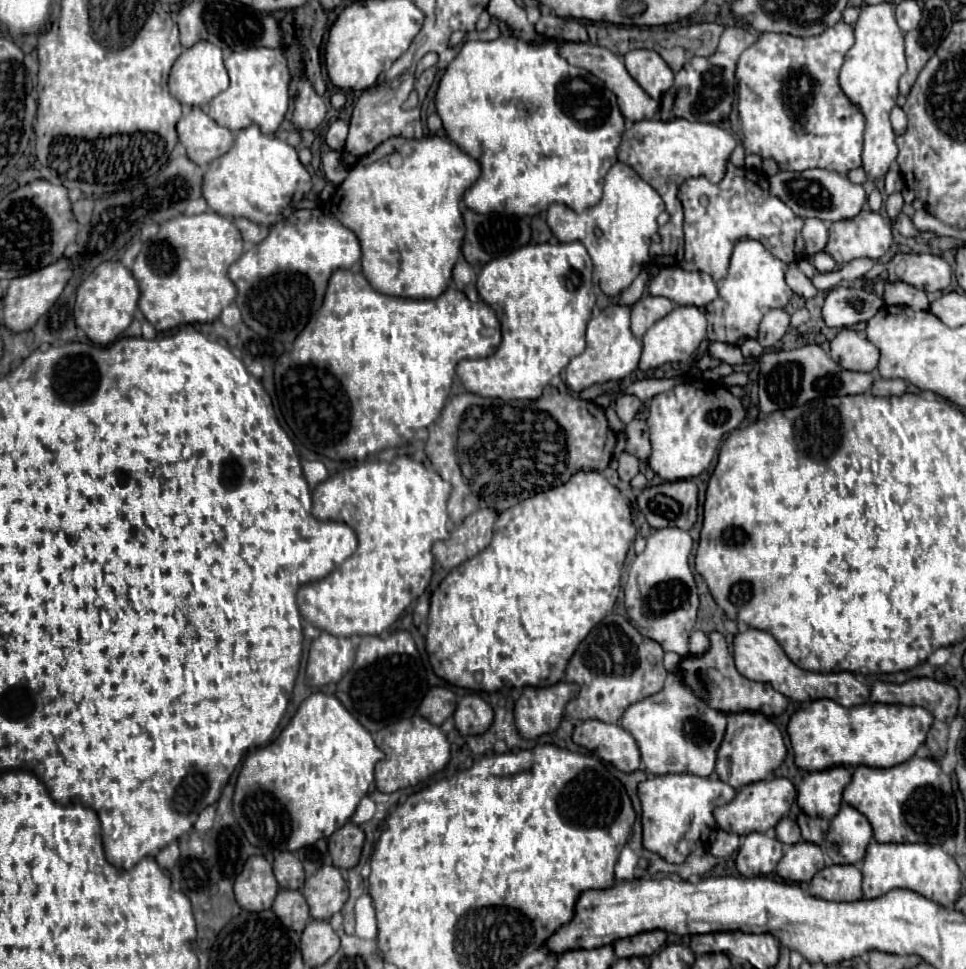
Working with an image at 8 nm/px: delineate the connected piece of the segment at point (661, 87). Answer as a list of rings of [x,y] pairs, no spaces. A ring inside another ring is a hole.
[[[631,50],[625,54],[625,68],[633,80],[655,100],[659,100],[673,82],[673,70],[655,50]]]

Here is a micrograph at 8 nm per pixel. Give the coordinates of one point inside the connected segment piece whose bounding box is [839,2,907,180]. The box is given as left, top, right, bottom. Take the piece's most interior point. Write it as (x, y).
(870, 76)

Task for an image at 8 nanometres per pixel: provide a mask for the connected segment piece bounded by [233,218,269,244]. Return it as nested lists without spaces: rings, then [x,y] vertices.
[[[233,218],[235,226],[239,226],[241,234],[243,234],[243,240],[245,242],[253,242],[253,244],[259,244],[263,238],[267,238],[269,230],[267,226],[261,226],[261,224],[253,224],[251,220],[247,218]]]

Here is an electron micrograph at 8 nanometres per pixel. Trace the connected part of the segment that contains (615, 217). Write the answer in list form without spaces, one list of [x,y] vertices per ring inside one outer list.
[[[617,162],[615,166],[611,166],[611,170],[605,176],[605,186],[603,186],[603,198],[597,206],[587,208],[585,212],[577,214],[573,212],[569,206],[563,204],[551,204],[547,210],[547,224],[551,228],[554,236],[557,236],[559,242],[583,242],[583,246],[587,246],[587,252],[593,260],[593,280],[599,282],[599,288],[615,298],[619,296],[625,288],[629,288],[629,284],[637,278],[637,274],[641,272],[643,264],[649,262],[649,246],[651,246],[651,236],[659,230],[657,224],[657,216],[665,210],[665,204],[661,200],[661,196],[647,184],[643,182],[627,164]]]

